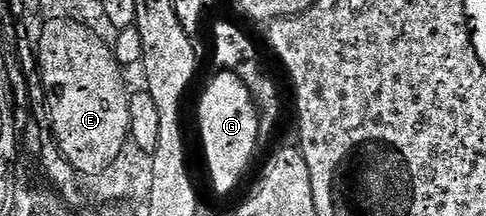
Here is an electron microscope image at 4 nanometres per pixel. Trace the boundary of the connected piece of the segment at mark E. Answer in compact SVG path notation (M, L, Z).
M57 17L45 20L43 30L45 39L42 39L42 71L46 71L46 91L50 91L50 107L54 107L54 115L52 116L52 129L55 131L56 141L59 143L64 158L67 159L80 173L100 174L108 169L116 157L120 155L120 151L125 146L127 140L130 139L130 118L128 117L128 105L130 104L130 94L126 91L124 85L124 77L122 76L123 67L118 63L114 55L113 46L108 42L105 43L96 32L90 27L85 27L82 23L77 23L74 17Z

